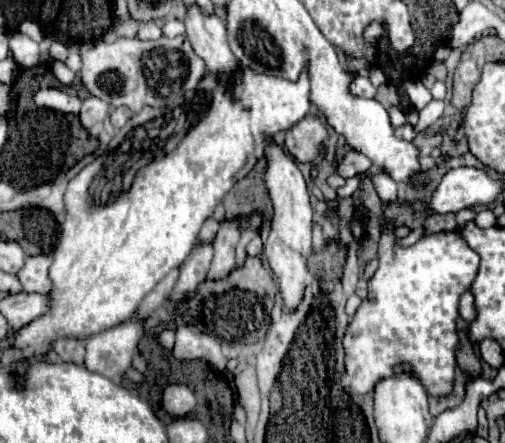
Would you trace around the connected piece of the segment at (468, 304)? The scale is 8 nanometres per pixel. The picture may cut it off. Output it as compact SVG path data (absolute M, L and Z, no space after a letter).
M464 292L460 298L460 316L466 322L472 322L476 318L476 308L474 308L474 296L472 292Z

